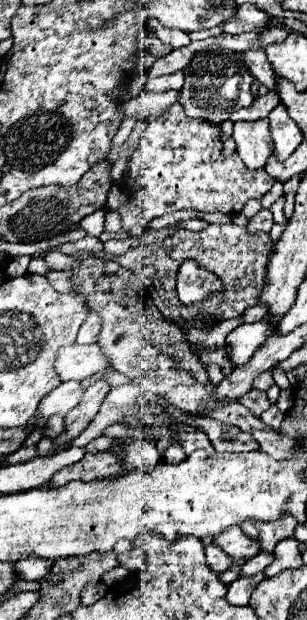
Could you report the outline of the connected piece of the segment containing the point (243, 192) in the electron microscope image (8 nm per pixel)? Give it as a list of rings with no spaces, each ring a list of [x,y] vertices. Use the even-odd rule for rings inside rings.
[[[174,103],[162,115],[148,117],[148,127],[138,141],[124,181],[126,193],[134,193],[140,207],[140,225],[148,229],[154,217],[180,209],[202,213],[240,213],[246,201],[262,199],[274,181],[246,177],[246,165],[236,151],[224,155],[224,133],[218,125],[204,119],[186,117],[182,105]]]

